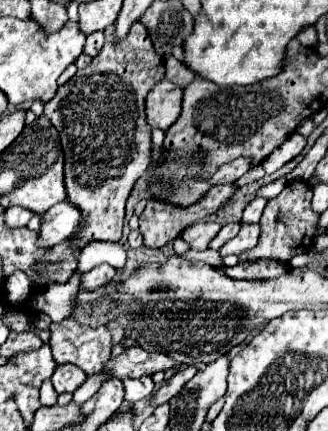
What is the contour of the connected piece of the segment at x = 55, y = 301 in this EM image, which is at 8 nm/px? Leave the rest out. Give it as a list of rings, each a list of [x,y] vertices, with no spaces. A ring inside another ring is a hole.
[[[74,272],[66,284],[50,284],[42,292],[34,294],[36,310],[48,314],[54,324],[60,324],[64,318],[70,316],[74,296],[80,286],[80,278],[82,278],[82,274]]]

